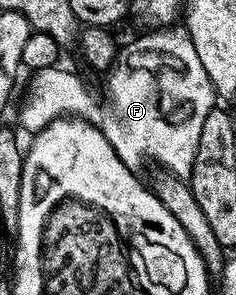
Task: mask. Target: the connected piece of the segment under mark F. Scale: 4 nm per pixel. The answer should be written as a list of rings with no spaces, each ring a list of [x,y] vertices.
[[[171,26],[166,30],[153,30],[155,32],[149,36],[137,37],[127,49],[124,47],[118,53],[114,67],[105,76],[111,108],[102,108],[91,97],[86,82],[77,73],[66,72],[63,66],[46,68],[34,73],[30,77],[31,93],[19,108],[18,127],[23,127],[28,134],[34,134],[49,126],[54,120],[82,118],[103,131],[105,138],[127,168],[139,170],[146,160],[156,160],[170,175],[190,177],[205,114],[209,114],[209,110],[216,107],[217,97],[215,87],[209,82],[209,74],[205,74],[205,66],[201,66],[201,58],[197,58],[197,50],[193,50],[193,42],[187,37],[186,31],[179,29],[178,32],[177,29],[178,27]]]

